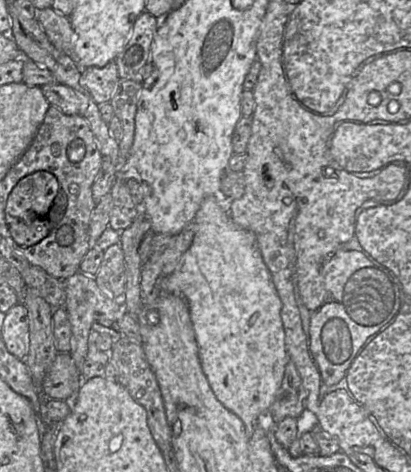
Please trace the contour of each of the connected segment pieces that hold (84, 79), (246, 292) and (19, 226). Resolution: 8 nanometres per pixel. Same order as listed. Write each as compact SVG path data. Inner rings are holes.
M115 60L110 61L102 68L95 66L83 68L81 73L81 85L97 104L110 102L119 81Z
M220 196L205 198L193 222L195 233L192 244L172 274L161 280L161 291L185 299L203 372L218 401L243 422L246 435L250 438L258 426L258 417L270 410L288 362L281 320L282 303L255 235L234 223Z
M36 171L22 178L11 191L5 208L5 218L8 229L18 245L29 247L49 235L50 210L59 190L59 181L52 173Z

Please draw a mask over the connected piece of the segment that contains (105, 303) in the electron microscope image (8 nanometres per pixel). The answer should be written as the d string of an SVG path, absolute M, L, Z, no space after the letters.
M77 272L64 280L66 289L66 302L64 309L68 314L71 324L71 355L77 369L82 371L88 350L88 341L91 335L91 327L94 322L100 323L106 327L112 327L126 313L121 301L106 296L98 287L95 276L87 276L82 272Z

